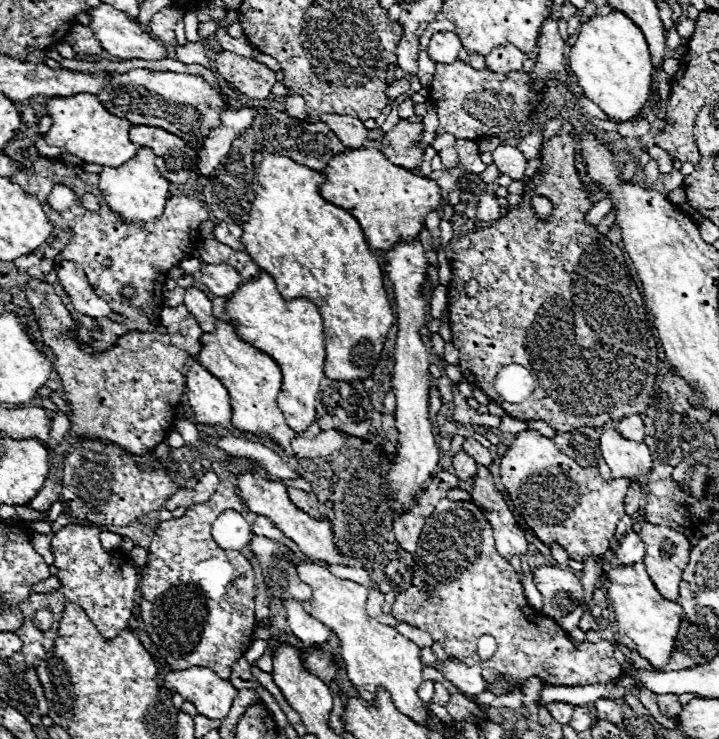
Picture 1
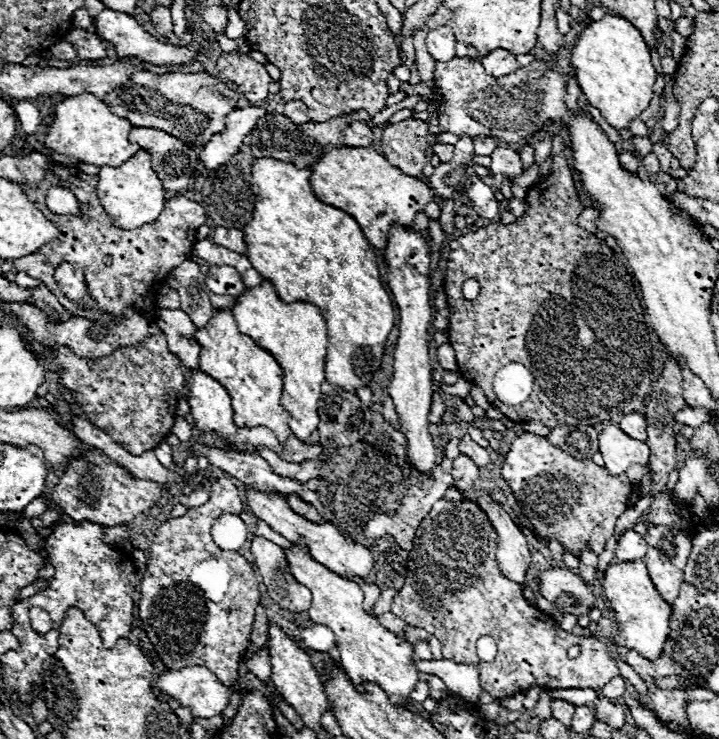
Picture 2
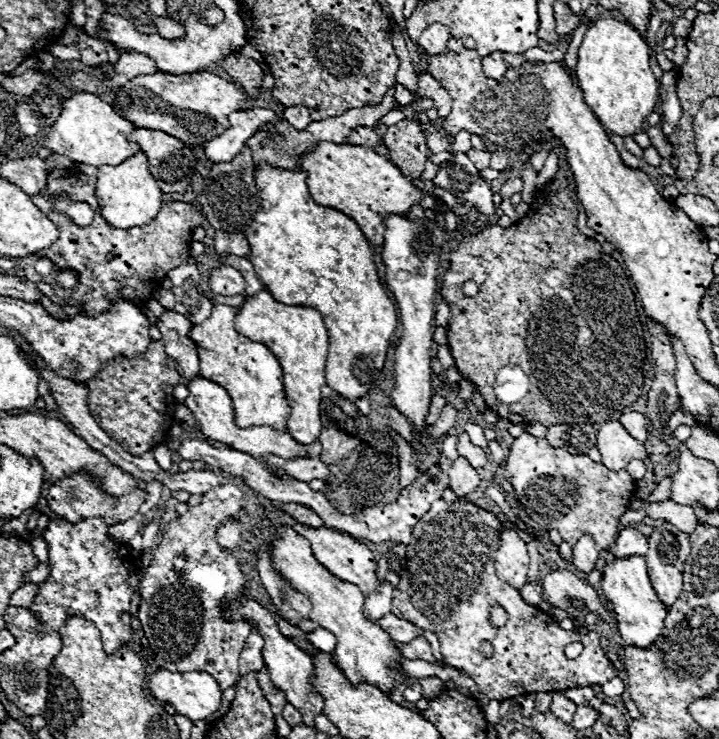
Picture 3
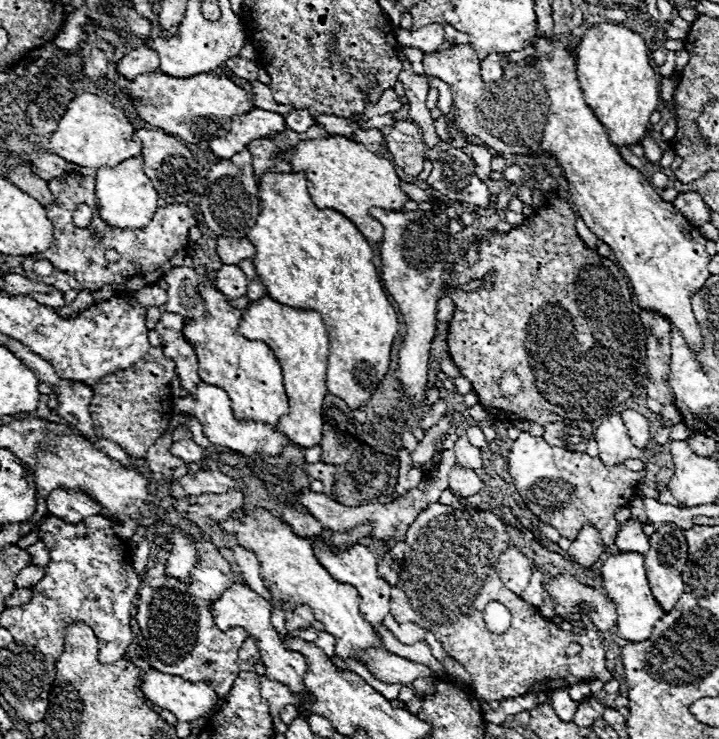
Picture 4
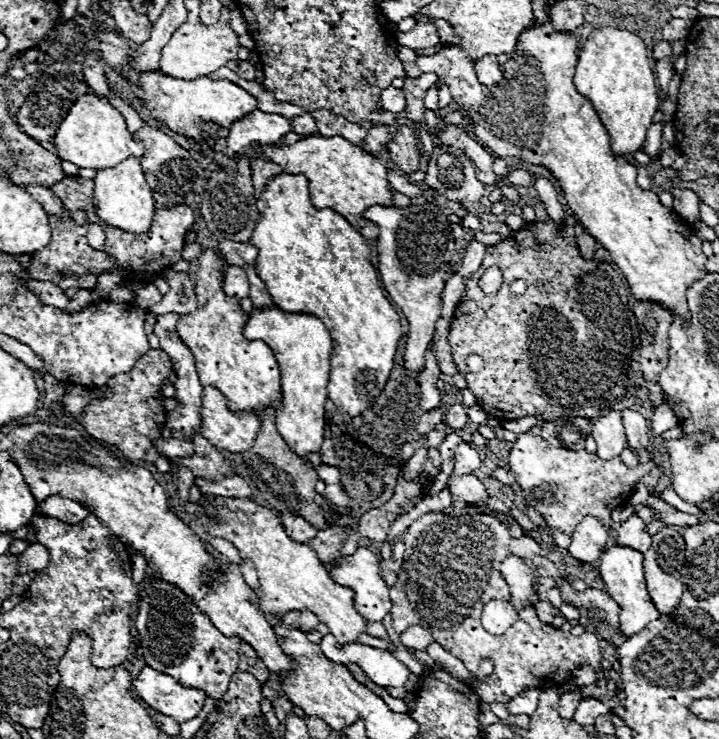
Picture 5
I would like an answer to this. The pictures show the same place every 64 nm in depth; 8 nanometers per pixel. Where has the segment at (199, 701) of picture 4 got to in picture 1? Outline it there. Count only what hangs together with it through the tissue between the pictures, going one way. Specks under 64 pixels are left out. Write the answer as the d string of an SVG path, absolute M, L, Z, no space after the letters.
M194 666L180 672L172 670L164 676L164 686L192 702L198 714L214 720L224 720L228 716L232 700L238 694L230 680L220 678L204 666Z

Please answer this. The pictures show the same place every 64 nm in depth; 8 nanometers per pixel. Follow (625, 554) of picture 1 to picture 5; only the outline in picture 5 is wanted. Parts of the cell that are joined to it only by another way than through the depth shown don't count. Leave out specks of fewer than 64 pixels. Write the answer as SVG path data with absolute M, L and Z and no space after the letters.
M632 514L626 522L620 524L620 528L616 530L616 542L628 548L636 548L638 552L646 552L650 548L650 534L646 532L646 524Z

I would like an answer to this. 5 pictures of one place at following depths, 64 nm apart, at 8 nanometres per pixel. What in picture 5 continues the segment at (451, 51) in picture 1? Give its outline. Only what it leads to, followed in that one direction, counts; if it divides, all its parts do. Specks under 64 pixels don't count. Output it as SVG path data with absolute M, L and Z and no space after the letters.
M420 22L410 32L396 32L396 42L398 42L398 46L418 50L418 48L432 48L432 46L440 44L440 36L438 36L438 28L434 24Z

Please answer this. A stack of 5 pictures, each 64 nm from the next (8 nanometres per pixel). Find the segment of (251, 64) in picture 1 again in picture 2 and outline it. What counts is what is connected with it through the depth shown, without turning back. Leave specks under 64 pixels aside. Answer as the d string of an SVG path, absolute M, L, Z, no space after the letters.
M224 52L216 60L216 68L222 76L226 76L230 82L234 82L248 100L252 100L252 102L266 100L272 78L270 78L268 70L264 68L264 64L258 64L250 56Z

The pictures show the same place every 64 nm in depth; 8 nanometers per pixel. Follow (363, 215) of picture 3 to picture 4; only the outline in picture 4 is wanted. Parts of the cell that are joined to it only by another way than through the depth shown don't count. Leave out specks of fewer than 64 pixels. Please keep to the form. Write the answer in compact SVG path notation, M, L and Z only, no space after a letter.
M344 136L306 140L298 144L298 148L284 154L284 158L292 164L294 172L308 172L310 180L310 196L318 208L332 208L354 220L356 228L370 240L382 242L384 228L378 220L374 220L368 210L372 206L382 210L402 210L410 200L408 194L400 188L400 178L396 168L386 158L376 156L366 150L366 146L356 144Z

